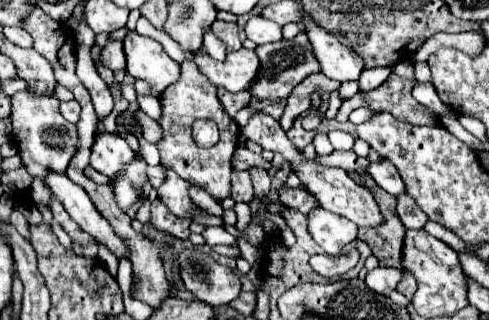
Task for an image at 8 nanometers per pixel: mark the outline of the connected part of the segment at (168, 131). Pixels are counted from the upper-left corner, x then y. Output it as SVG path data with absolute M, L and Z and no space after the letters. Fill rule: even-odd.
M187 57L181 65L181 77L179 83L173 83L171 87L167 87L161 97L161 107L163 107L163 117L159 121L159 125L163 127L163 139L159 141L157 149L161 153L161 165L169 165L175 169L175 173L189 181L189 183L197 183L201 185L211 197L215 197L217 201L223 201L229 197L229 185L231 185L231 157L237 149L237 141L239 141L239 125L223 111L223 105L217 99L217 87L207 81L205 75L199 73L199 69L195 67L193 59ZM195 119L213 119L219 125L221 137L219 143L213 145L211 149L201 149L193 137L191 137L191 125Z

